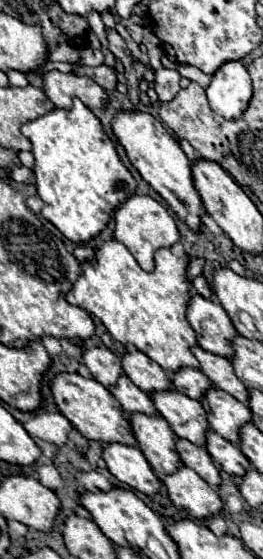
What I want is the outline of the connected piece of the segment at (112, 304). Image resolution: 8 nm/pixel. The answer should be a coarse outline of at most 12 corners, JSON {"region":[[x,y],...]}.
{"region":[[112,239],[66,301],[164,371],[198,369],[190,257]]}

